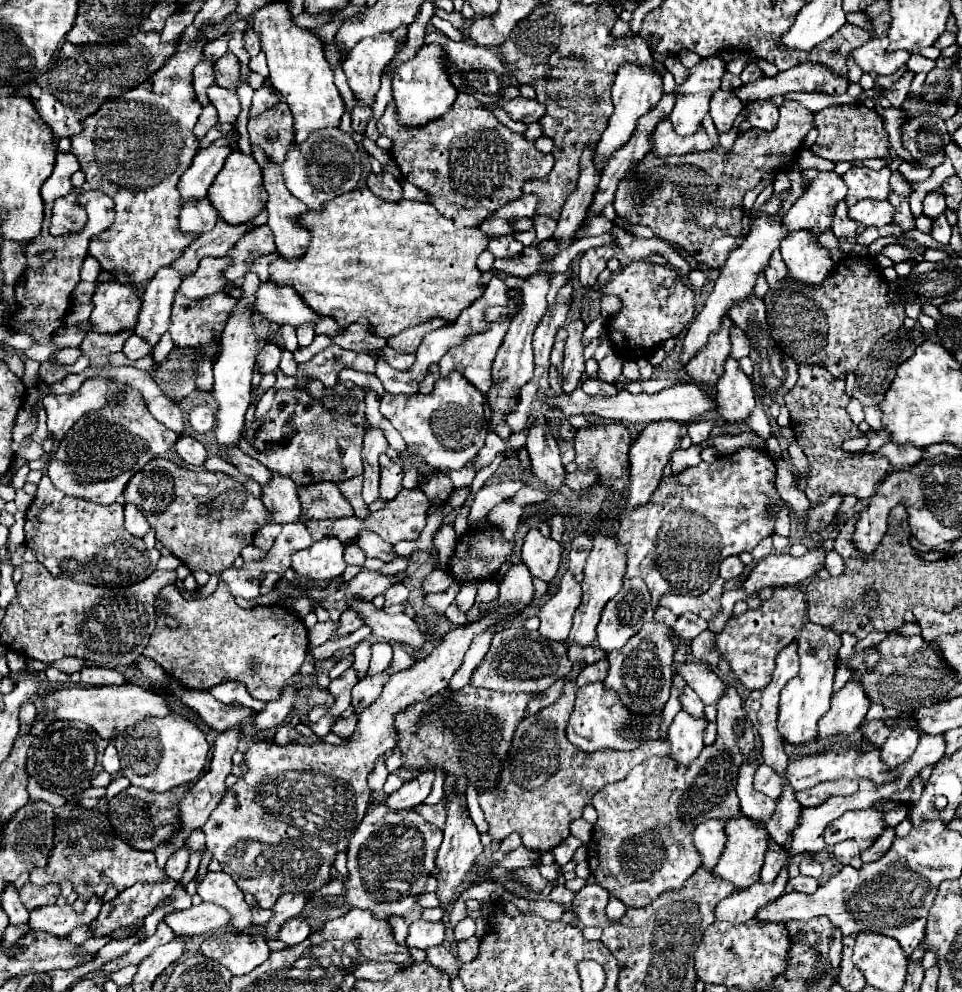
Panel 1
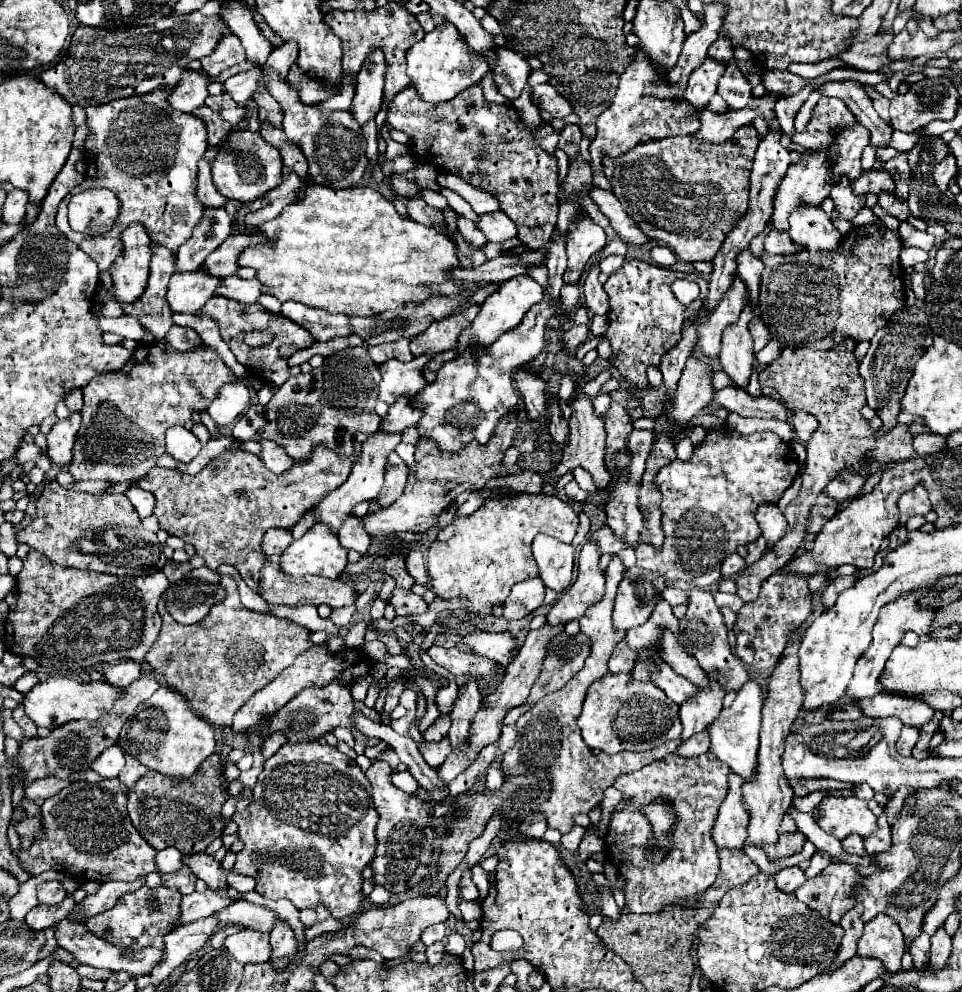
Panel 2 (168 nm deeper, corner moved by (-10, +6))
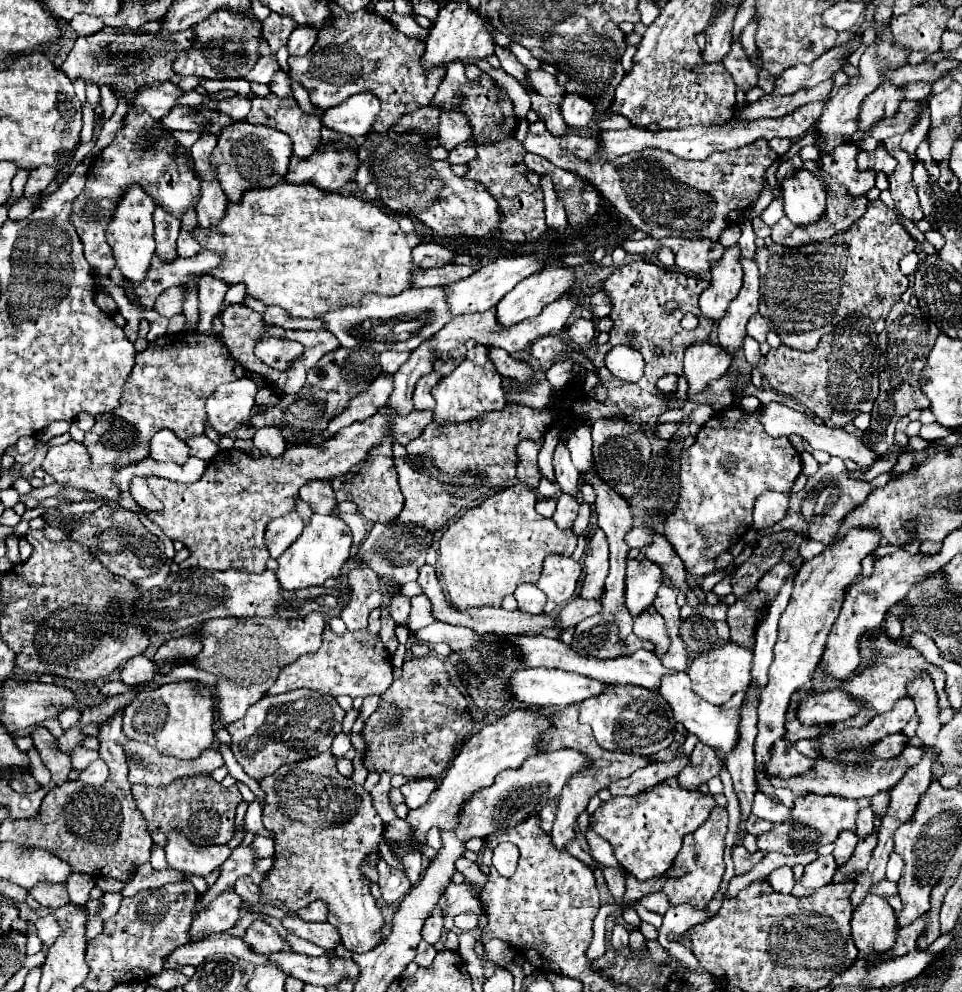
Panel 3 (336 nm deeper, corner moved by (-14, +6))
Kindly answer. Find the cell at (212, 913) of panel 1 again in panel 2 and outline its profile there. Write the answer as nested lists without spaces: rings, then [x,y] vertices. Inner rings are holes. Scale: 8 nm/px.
[[[247,900],[231,902],[227,908],[215,912],[221,924],[235,924],[241,928],[251,928],[259,932],[271,932],[275,922],[279,920],[275,912],[271,912],[265,906],[255,906]]]

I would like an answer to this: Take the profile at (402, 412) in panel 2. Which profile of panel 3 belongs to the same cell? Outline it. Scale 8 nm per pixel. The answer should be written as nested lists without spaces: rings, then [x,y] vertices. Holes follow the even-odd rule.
[[[431,372],[431,374],[423,376],[423,378],[417,382],[415,392],[413,392],[413,402],[415,402],[415,408],[417,408],[417,410],[427,410],[427,408],[433,410],[433,408],[435,408],[435,400],[433,400],[433,396],[431,396],[431,388],[433,388],[439,380],[441,380],[439,374]]]

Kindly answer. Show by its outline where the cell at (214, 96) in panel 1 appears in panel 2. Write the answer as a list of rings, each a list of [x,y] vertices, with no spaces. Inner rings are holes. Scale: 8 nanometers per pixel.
[[[251,68],[251,70],[239,72],[239,74],[231,76],[231,78],[225,82],[227,94],[229,94],[231,98],[235,98],[235,102],[243,104],[245,100],[249,100],[249,98],[255,94],[257,84],[259,84],[259,78],[261,78],[261,70],[259,70],[259,68]]]

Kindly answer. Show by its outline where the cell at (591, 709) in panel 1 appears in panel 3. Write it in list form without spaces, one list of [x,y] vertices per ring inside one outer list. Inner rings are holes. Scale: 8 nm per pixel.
[[[611,684],[599,698],[587,698],[581,704],[579,722],[589,724],[597,744],[605,750],[621,750],[627,754],[653,754],[667,748],[673,738],[673,720],[667,702],[659,692],[631,684]]]

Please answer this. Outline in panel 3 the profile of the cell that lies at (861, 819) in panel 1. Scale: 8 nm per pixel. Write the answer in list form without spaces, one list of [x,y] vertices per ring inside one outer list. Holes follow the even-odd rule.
[[[809,794],[805,798],[799,798],[793,808],[791,820],[783,824],[775,824],[775,828],[763,836],[757,838],[759,850],[775,850],[785,856],[789,854],[799,854],[799,852],[811,852],[817,850],[823,844],[835,842],[835,838],[843,830],[853,830],[855,832],[855,822],[857,822],[859,806],[857,800],[847,800],[839,796],[821,796],[821,794]]]

